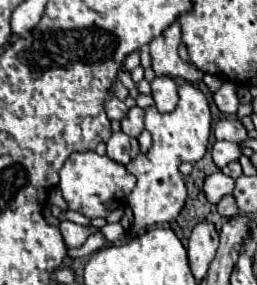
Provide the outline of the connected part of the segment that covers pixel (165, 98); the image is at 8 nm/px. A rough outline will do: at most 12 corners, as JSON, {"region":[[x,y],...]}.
{"region":[[157,76],[151,90],[159,112],[177,106],[177,84]]}

